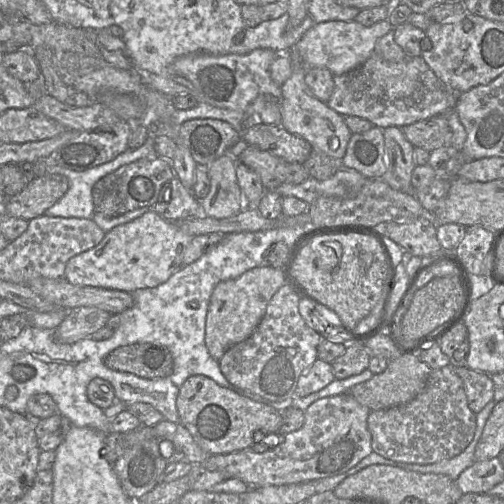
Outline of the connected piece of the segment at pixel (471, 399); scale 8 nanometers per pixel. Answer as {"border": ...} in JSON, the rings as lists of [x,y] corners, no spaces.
{"border":[[[452,366],[452,369],[464,383],[469,408],[473,413],[479,413],[494,397],[490,375],[468,367]]]}

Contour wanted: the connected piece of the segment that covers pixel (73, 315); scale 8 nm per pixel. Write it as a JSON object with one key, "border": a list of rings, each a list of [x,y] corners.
{"border":[[[77,307],[68,311],[65,319],[55,330],[55,340],[73,344],[90,337],[106,326],[111,314],[96,307]]]}

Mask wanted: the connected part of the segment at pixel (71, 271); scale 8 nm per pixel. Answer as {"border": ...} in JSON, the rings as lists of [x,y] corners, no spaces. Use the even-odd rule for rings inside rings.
{"border":[[[148,212],[133,221],[114,227],[98,245],[72,257],[66,264],[65,279],[77,286],[101,287],[129,293],[156,287],[182,267],[183,253],[193,237],[183,232],[176,222],[165,219],[156,212]]]}

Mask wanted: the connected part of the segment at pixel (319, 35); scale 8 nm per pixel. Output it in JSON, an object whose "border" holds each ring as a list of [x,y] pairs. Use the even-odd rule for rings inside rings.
{"border":[[[386,19],[370,27],[355,21],[328,21],[314,24],[295,45],[301,61],[307,68],[323,67],[334,76],[342,75],[363,64],[375,53],[376,42],[394,27]]]}

